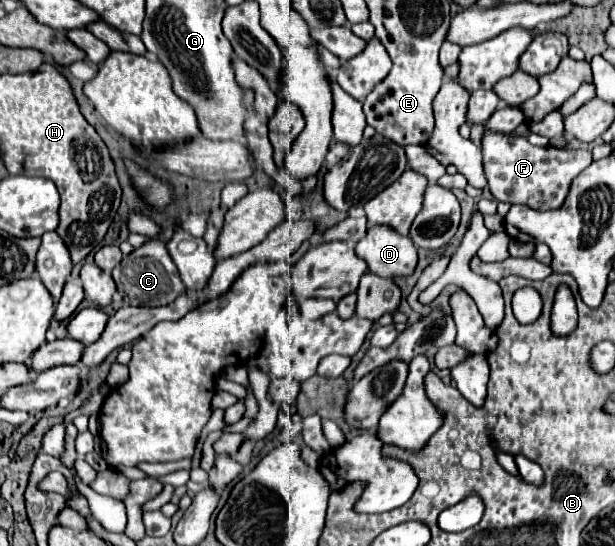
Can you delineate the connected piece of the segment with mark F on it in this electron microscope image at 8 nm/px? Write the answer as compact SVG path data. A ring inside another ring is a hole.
M493 130L483 132L483 170L489 190L497 202L525 204L535 210L555 210L565 202L569 186L577 174L581 174L593 156L589 150L559 150L553 146L533 146L523 136L497 134Z

